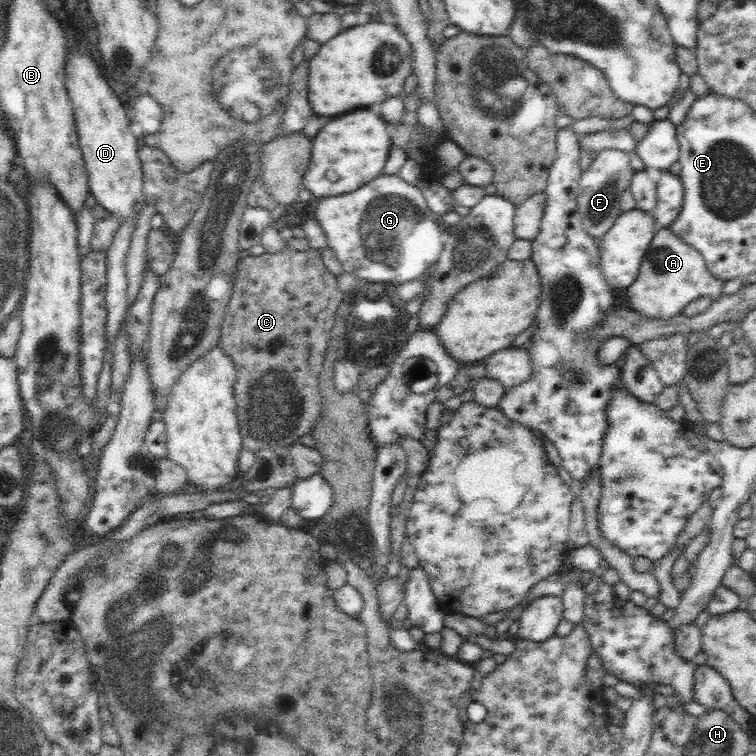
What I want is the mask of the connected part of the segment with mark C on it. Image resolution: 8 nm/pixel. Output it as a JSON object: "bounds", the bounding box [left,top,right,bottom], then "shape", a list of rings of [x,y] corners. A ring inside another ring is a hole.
{"bounds":[219,246,345,453],"shape":[[[286,246],[278,253],[264,253],[262,256],[244,253],[238,262],[233,292],[227,302],[219,340],[219,346],[231,356],[236,367],[233,392],[244,449],[256,453],[268,447],[289,448],[313,430],[322,403],[319,376],[337,308],[344,300],[345,294],[338,288],[337,277],[326,269],[318,250],[298,252]]]}

